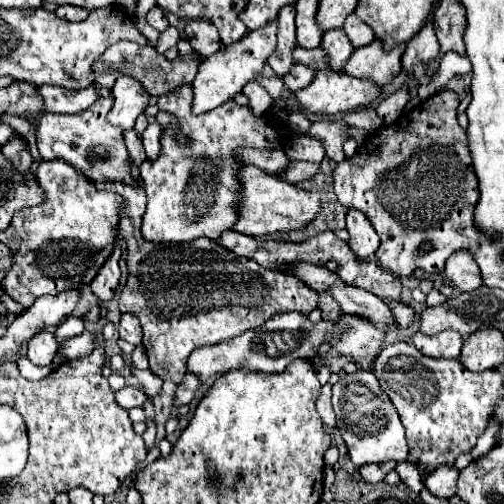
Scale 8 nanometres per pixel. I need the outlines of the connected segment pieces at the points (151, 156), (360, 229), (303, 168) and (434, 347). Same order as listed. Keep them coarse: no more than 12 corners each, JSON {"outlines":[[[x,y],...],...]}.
{"outlines":[[[148,125],[142,143],[146,161],[154,161],[160,155],[162,127]],[[348,211],[348,245],[370,259],[380,237],[362,211]],[[298,161],[278,177],[288,183],[310,179],[318,163]],[[456,331],[434,337],[416,333],[414,347],[426,357],[456,359],[462,337]]]}

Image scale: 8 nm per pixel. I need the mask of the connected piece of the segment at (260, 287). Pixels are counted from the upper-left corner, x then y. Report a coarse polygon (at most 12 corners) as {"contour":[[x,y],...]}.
{"contour":[[112,181],[128,245],[120,309],[150,371],[320,295],[212,239],[148,243],[146,191]]}

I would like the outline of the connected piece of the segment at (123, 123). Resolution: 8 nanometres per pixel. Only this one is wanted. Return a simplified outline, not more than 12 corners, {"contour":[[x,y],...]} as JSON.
{"contour":[[124,75],[112,87],[106,119],[132,129],[148,107],[148,93]]}

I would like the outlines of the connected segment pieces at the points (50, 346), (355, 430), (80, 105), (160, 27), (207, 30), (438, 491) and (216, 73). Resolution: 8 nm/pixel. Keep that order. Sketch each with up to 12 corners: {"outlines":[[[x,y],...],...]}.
{"outlines":[[[40,331],[28,341],[28,359],[50,365],[58,353],[56,335]],[[372,371],[332,387],[354,465],[408,461],[404,425]],[[94,85],[76,89],[40,87],[44,111],[80,113],[100,93]],[[160,7],[150,9],[148,23],[160,33],[170,25]],[[190,20],[184,29],[192,49],[210,55],[222,47],[212,23]],[[440,465],[424,479],[432,495],[454,493],[458,471]],[[276,21],[210,55],[192,81],[192,113],[242,91],[276,47]]]}

